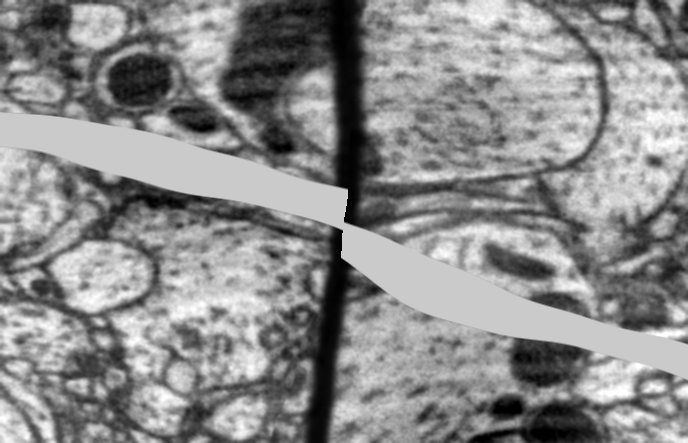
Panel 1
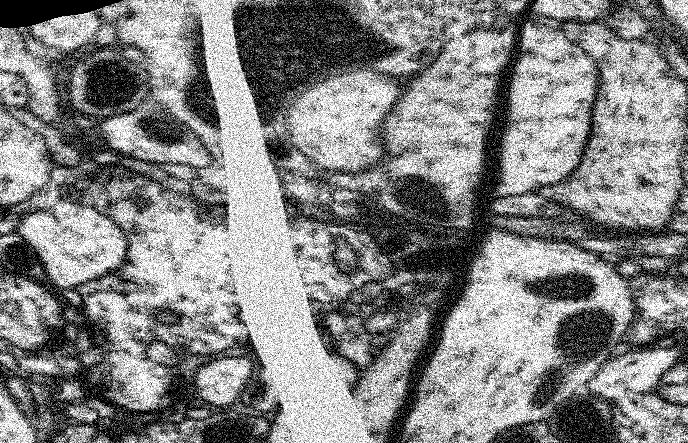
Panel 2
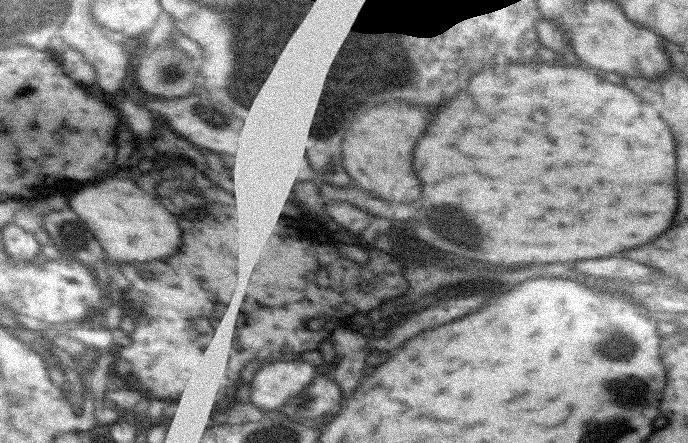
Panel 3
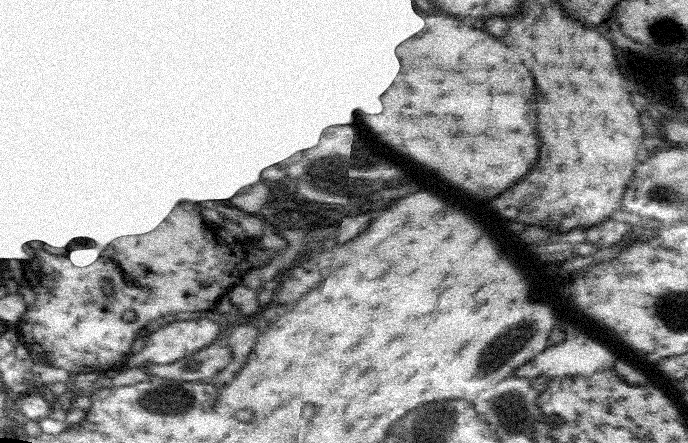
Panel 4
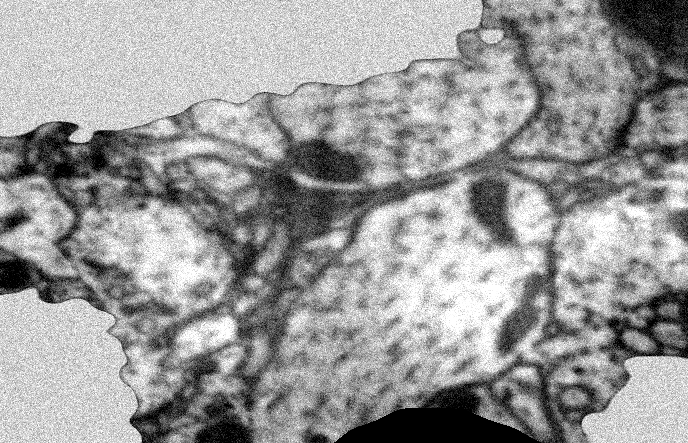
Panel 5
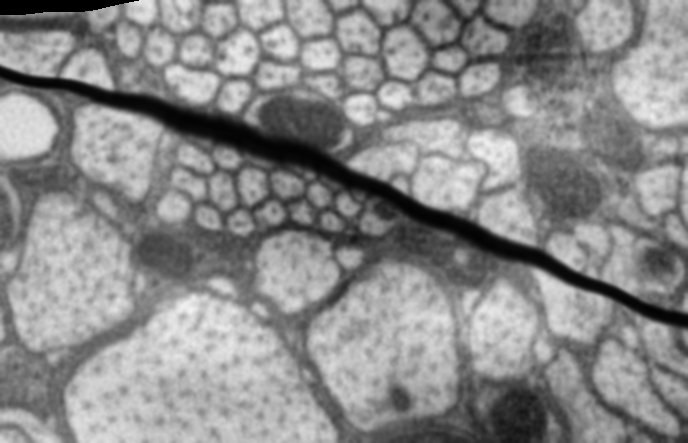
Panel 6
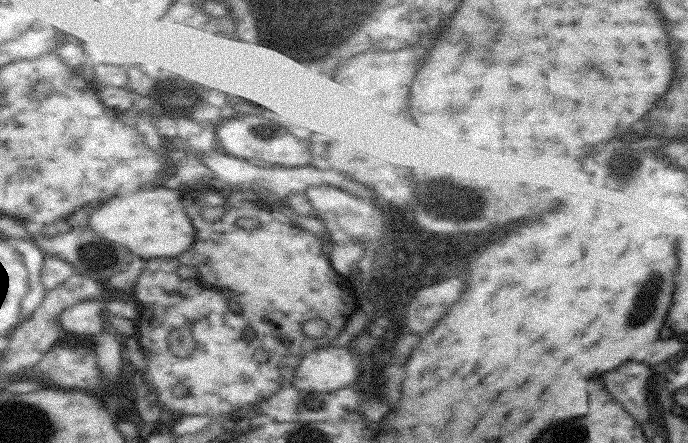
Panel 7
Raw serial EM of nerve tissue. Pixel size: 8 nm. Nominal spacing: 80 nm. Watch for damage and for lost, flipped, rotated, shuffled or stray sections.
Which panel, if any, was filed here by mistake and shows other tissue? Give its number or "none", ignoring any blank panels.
6

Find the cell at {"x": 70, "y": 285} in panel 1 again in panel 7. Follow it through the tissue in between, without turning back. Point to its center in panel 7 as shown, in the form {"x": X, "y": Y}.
{"x": 154, "y": 224}

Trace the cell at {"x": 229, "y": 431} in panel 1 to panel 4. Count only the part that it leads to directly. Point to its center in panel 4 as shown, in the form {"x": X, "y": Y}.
{"x": 171, "y": 343}

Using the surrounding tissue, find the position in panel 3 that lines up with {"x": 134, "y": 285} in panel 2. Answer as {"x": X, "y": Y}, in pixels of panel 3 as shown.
{"x": 193, "y": 279}

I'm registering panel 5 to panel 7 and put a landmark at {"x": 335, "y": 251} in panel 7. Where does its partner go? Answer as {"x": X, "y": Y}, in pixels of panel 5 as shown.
{"x": 214, "y": 217}

